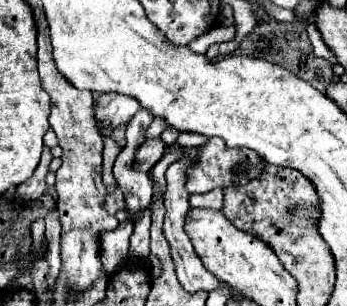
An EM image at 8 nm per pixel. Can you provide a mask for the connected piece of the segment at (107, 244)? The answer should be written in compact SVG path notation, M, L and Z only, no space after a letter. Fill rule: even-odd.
M123 221L123 223L119 223L117 229L101 235L103 267L105 267L107 275L111 275L113 271L117 271L117 267L123 267L127 263L131 233L133 233L133 223Z

